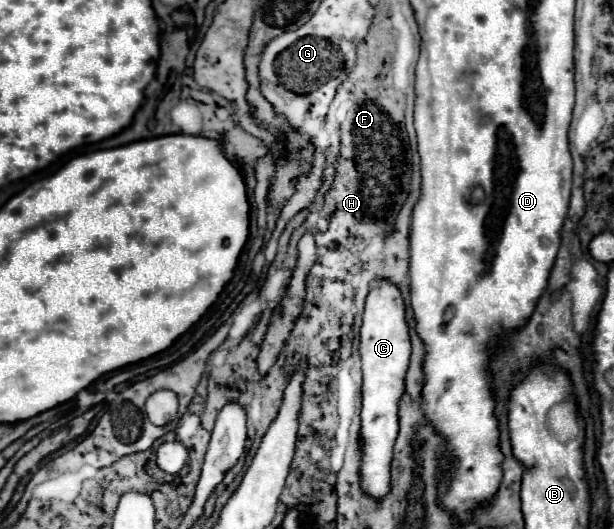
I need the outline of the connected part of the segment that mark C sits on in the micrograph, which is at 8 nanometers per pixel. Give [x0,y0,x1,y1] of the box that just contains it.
[360,280,410,500]

